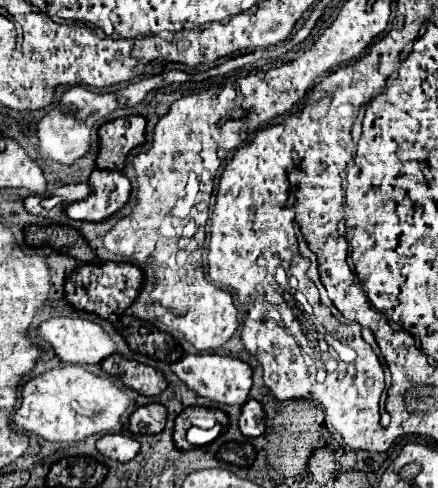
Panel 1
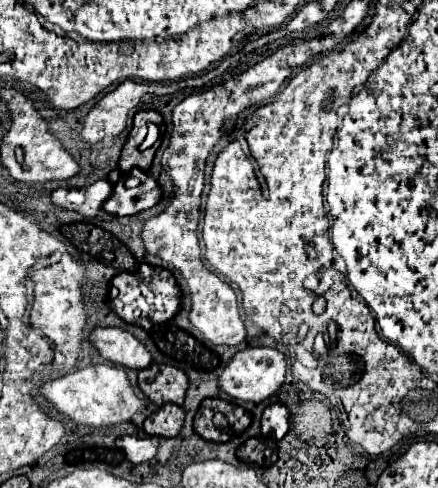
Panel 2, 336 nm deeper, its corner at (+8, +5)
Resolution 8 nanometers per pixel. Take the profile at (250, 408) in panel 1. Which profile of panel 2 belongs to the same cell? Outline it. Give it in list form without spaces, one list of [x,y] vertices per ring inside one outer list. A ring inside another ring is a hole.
[[[270,404],[262,412],[260,432],[262,436],[282,440],[284,434],[288,432],[288,408],[284,404]]]

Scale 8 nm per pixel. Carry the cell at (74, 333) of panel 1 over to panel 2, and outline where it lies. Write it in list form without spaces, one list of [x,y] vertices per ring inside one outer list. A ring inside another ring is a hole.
[[[94,328],[90,332],[90,344],[102,358],[126,368],[142,370],[152,364],[152,356],[144,344],[122,328]]]

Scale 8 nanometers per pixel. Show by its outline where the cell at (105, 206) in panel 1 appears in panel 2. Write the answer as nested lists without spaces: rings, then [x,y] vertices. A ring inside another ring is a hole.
[[[132,168],[126,176],[114,182],[112,196],[104,202],[104,212],[116,216],[130,216],[142,210],[152,208],[160,200],[160,186],[144,170]],[[128,178],[134,178],[138,184],[128,186]]]

